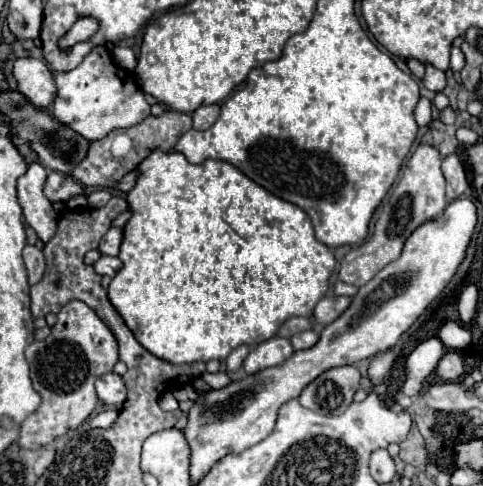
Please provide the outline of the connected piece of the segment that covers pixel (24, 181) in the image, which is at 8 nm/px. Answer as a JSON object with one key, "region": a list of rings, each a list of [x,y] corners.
{"region":[[[40,162],[28,164],[26,174],[18,178],[18,202],[24,210],[26,222],[36,230],[42,242],[48,242],[54,236],[58,224],[58,212],[52,202],[42,194],[48,170]]]}

